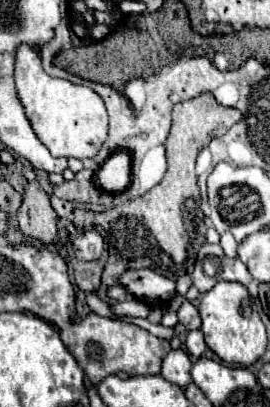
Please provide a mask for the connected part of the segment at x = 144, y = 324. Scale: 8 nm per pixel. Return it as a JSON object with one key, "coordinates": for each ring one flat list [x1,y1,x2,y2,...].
{"coordinates":[[120,317,120,319,130,321,130,323,134,323,134,325,146,329,146,331,152,333,154,337,160,337,160,339,166,339,166,341,170,341,170,339,174,337,174,329,170,329,170,327,164,327,164,325,152,325,152,323,146,321,146,319,134,319,134,317]]}

